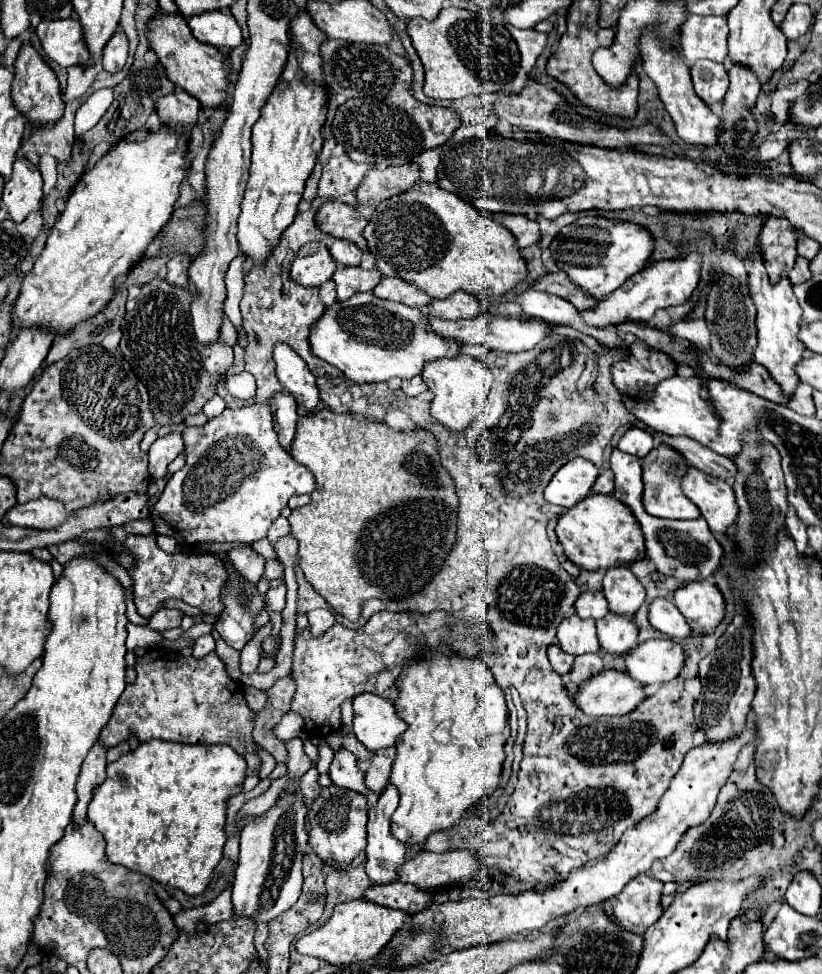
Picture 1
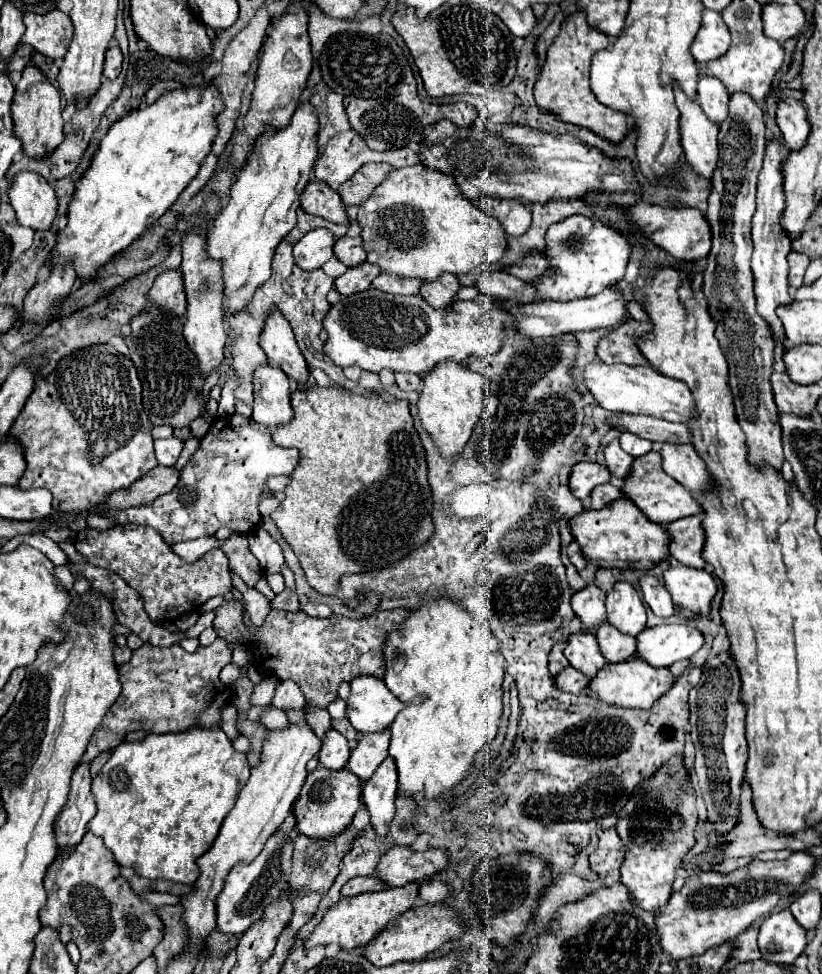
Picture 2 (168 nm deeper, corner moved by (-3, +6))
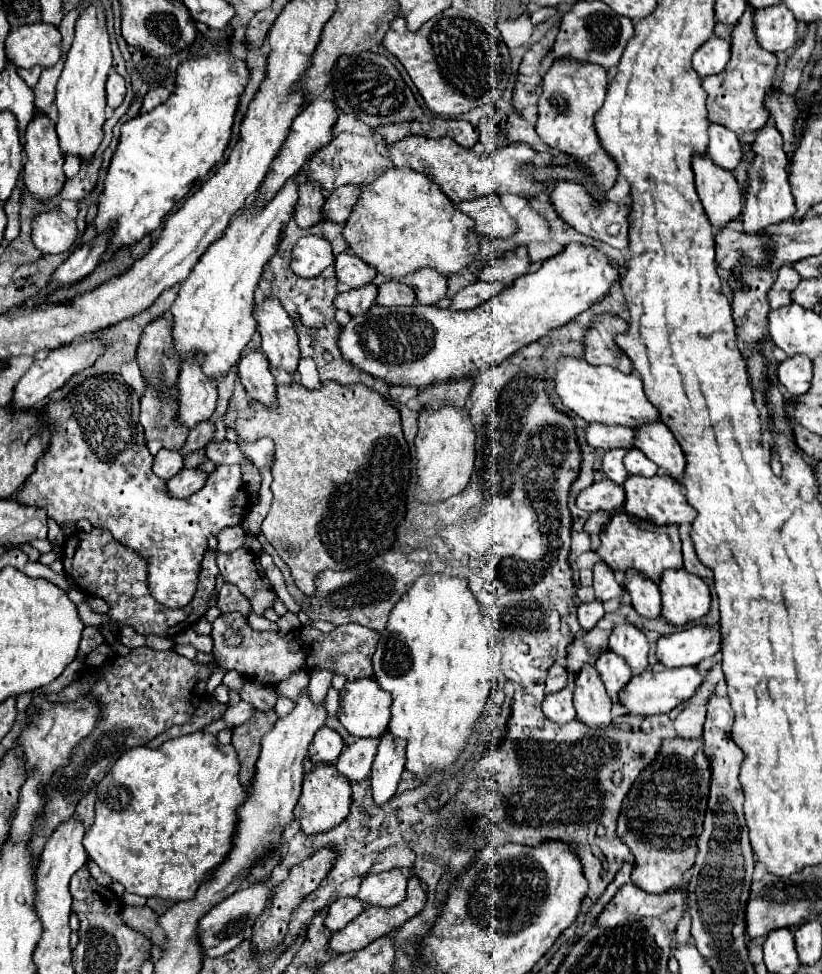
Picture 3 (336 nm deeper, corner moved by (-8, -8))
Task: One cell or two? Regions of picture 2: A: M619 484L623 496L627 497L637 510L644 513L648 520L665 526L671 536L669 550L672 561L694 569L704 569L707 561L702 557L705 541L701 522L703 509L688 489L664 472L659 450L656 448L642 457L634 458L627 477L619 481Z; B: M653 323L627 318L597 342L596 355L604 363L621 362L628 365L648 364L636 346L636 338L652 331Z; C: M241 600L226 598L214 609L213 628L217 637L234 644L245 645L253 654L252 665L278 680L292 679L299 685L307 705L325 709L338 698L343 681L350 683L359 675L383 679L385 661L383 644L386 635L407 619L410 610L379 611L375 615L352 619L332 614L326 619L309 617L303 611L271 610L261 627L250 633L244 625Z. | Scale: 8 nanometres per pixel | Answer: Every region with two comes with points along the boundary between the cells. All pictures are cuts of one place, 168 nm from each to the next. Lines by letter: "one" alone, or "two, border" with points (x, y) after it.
A: two, border (701, 515), (691, 514), (684, 516), (673, 520), (665, 526)
B: one
C: one

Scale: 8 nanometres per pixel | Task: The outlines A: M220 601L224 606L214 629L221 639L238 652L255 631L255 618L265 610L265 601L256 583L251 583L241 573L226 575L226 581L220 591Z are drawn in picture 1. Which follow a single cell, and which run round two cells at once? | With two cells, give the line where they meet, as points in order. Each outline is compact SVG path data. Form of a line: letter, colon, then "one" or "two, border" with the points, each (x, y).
A: one

